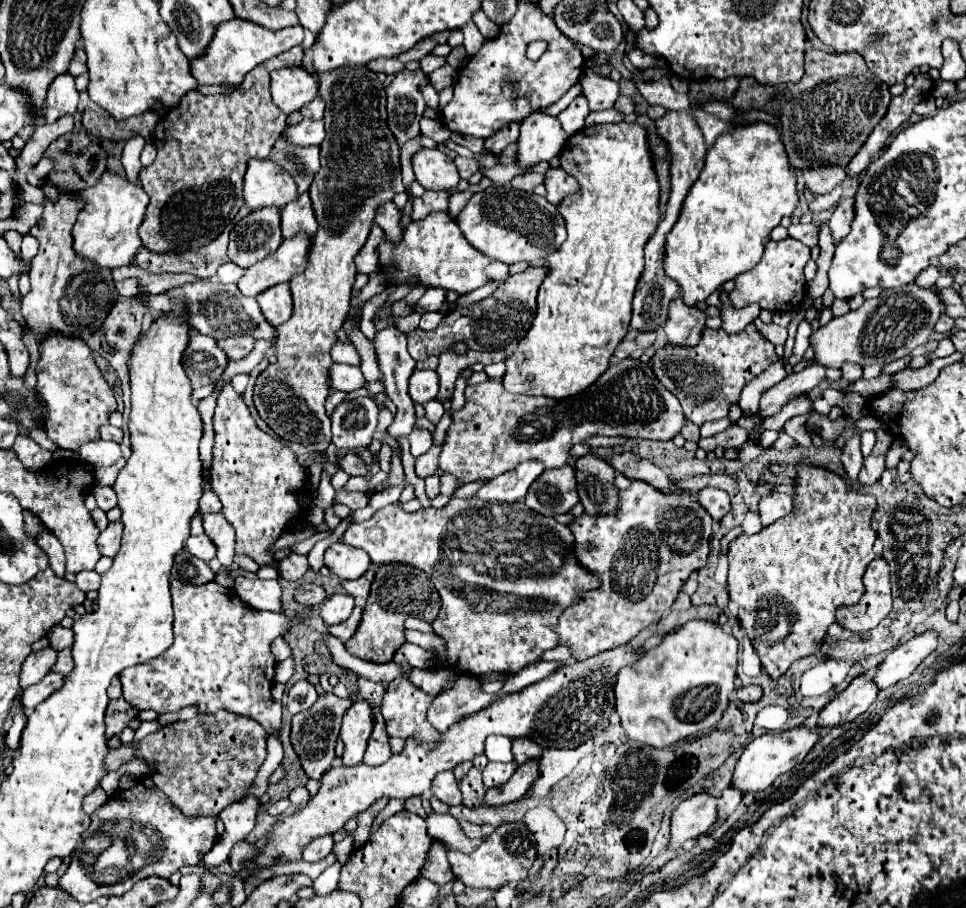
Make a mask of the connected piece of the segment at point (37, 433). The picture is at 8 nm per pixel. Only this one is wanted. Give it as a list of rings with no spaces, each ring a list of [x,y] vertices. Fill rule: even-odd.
[[[30,430],[30,432],[28,432],[28,436],[30,436],[32,440],[36,440],[42,448],[58,448],[58,446],[56,446],[48,436],[46,436],[46,432],[44,432],[44,430]]]

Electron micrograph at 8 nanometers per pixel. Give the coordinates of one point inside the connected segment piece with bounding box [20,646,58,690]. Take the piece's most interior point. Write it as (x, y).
(37, 665)

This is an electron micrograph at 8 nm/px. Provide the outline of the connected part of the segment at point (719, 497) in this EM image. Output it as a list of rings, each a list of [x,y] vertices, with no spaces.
[[[704,488],[698,492],[698,502],[708,510],[714,520],[722,520],[730,510],[730,498],[720,488]]]

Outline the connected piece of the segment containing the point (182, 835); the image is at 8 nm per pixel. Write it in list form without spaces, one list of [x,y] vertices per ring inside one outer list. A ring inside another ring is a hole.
[[[140,778],[130,790],[118,790],[114,792],[108,802],[100,808],[96,808],[96,812],[90,816],[92,818],[92,830],[100,828],[104,822],[116,822],[118,818],[128,818],[128,820],[136,820],[146,828],[152,828],[156,832],[160,832],[162,836],[162,854],[158,860],[146,864],[142,870],[136,872],[138,878],[146,878],[146,876],[162,876],[168,878],[170,874],[174,874],[176,870],[180,870],[182,866],[190,866],[190,864],[200,864],[202,856],[214,846],[216,842],[216,818],[188,818],[184,816],[176,806],[172,806],[172,802],[168,800],[166,794],[162,794],[160,788],[156,788],[152,784],[152,780]]]

